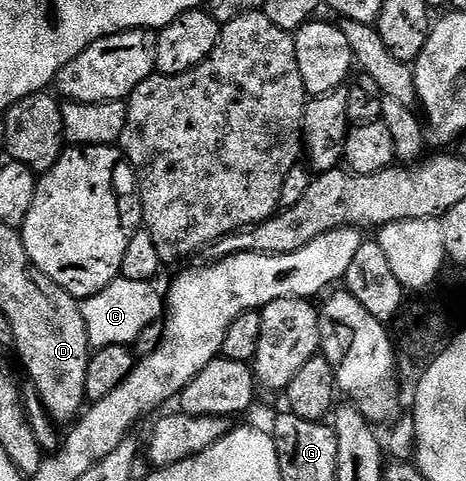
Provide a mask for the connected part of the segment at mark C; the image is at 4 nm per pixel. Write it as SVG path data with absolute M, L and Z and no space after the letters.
M122 277L114 279L101 293L82 300L83 320L89 333L92 348L126 347L134 344L141 337L141 332L149 329L149 325L160 322L165 315L167 287L162 282L131 281Z

